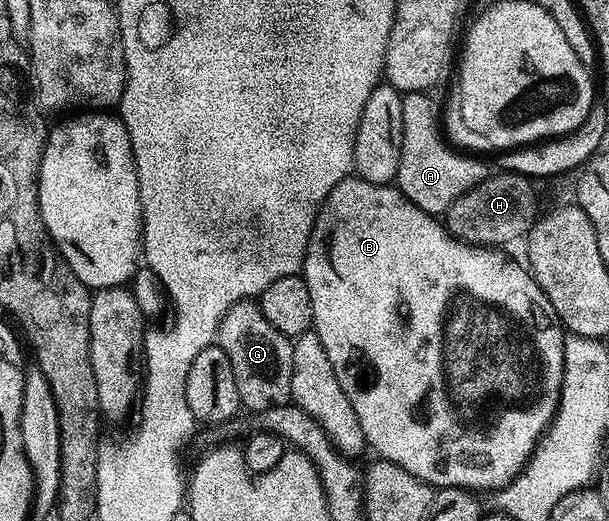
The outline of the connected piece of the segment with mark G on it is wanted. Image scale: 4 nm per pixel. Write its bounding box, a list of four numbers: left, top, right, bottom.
[216,301,293,412]

